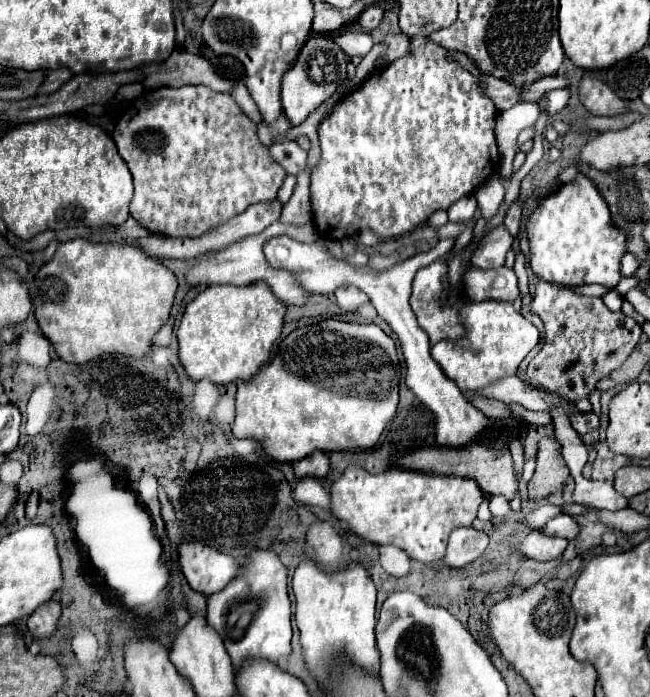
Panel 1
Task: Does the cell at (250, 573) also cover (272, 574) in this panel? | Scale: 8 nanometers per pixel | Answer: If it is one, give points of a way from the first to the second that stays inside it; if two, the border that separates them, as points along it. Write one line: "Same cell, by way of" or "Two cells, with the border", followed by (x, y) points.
Same cell, by way of (261, 577)

